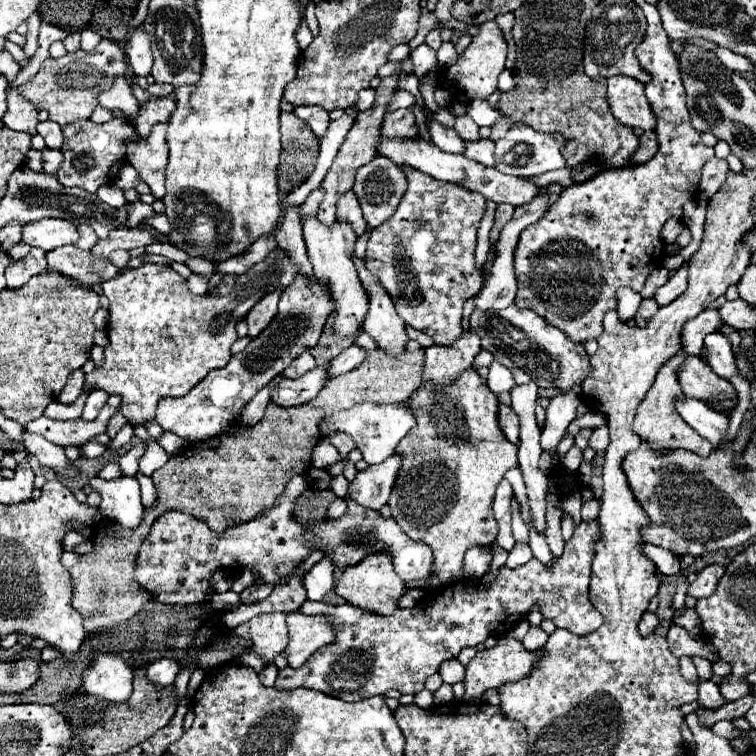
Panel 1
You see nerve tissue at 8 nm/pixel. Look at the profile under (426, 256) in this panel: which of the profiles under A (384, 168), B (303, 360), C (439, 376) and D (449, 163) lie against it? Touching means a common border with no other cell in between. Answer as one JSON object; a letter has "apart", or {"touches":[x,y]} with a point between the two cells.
{"A":{"touches":[399,204]},"B":"apart","C":{"touches":[451,342]},"D":{"touches":[446,182]}}

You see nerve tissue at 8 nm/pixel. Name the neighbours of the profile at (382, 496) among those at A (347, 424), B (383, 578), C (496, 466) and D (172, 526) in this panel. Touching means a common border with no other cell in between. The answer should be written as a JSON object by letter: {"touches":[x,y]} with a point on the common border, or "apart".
{"A":{"touches":[382,461]},"B":"apart","C":{"touches":[396,475]},"D":{"touches":[361,504]}}

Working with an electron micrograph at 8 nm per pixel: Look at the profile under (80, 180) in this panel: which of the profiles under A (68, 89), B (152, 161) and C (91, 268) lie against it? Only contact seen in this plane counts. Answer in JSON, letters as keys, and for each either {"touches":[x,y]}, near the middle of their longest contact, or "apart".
{"A":{"touches":[75,120]},"B":{"touches":[125,144]},"C":"apart"}

